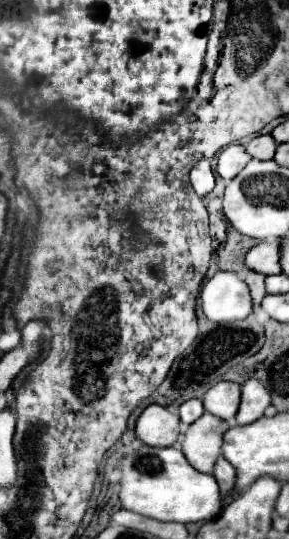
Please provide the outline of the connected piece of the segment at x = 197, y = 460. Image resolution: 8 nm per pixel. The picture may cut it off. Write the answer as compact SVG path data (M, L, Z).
M205 413L195 421L195 425L189 425L189 429L183 435L183 453L187 461L201 473L213 473L213 467L221 455L223 445L223 433L229 429L229 423Z

